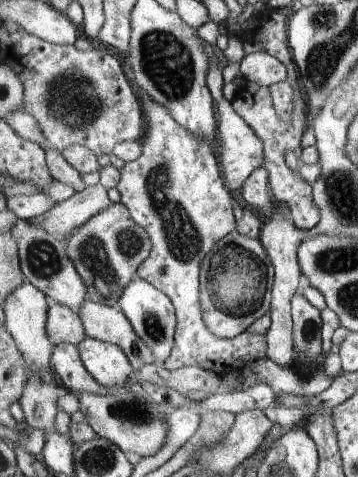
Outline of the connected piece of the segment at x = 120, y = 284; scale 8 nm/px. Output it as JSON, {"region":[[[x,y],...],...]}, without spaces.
{"region":[[[123,203],[113,204],[79,227],[67,240],[67,251],[75,269],[87,285],[87,297],[120,310],[123,291],[137,277],[139,267],[150,257],[150,234],[135,223]]]}

